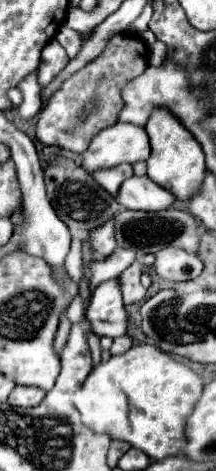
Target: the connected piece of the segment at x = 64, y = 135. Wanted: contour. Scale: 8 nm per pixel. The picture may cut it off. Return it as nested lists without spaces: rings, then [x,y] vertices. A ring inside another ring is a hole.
[[[116,34],[104,48],[104,52],[92,60],[88,66],[78,70],[62,88],[50,98],[50,102],[42,108],[36,122],[36,140],[46,146],[60,146],[72,152],[84,152],[86,144],[106,126],[116,122],[118,112],[122,110],[122,84],[134,80],[148,68],[148,48],[138,40],[136,34]],[[86,102],[94,102],[96,110],[88,116],[82,116],[82,106]],[[80,122],[78,128],[72,128]]]

